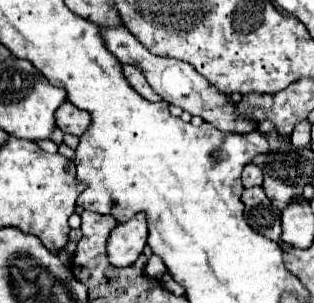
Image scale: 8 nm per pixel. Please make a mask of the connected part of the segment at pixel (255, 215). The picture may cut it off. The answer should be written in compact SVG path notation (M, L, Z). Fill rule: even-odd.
M254 186L254 188L246 188L242 194L242 202L244 202L244 218L246 222L260 232L262 236L280 242L280 212L276 208L272 208L270 200L266 198L262 186Z

